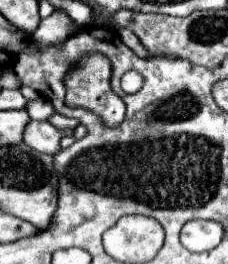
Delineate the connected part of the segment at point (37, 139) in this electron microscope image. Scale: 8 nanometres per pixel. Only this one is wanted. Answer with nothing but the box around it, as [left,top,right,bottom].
[24,121,72,155]

